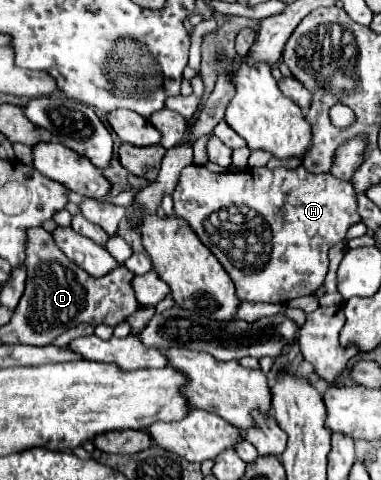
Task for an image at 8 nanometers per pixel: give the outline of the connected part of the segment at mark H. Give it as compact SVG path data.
M188 165L186 169L182 169L182 175L178 179L178 187L174 189L174 213L182 219L186 219L190 223L190 227L196 231L196 235L200 237L200 241L216 255L216 259L220 261L220 265L226 269L226 273L230 275L234 287L236 287L236 295L242 301L268 301L268 303L288 303L290 299L296 297L304 297L304 295L312 295L322 283L324 277L328 273L328 251L330 247L342 243L342 239L346 237L346 231L350 229L350 225L354 225L358 219L356 213L356 203L354 203L354 189L350 181L340 181L336 177L332 177L330 173L320 173L314 175L310 171L306 171L302 165L296 169L268 169L268 167L258 167L258 169L250 169L250 171L222 171L222 173L212 173L202 165Z

